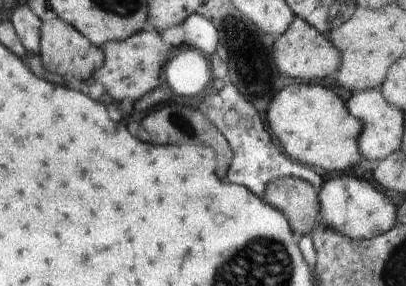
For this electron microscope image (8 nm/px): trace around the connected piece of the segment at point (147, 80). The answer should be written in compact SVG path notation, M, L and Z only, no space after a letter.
M151 28L139 31L123 40L102 43L100 49L104 52L104 63L92 72L91 80L102 84L105 91L108 91L108 95L118 101L124 97L138 100L159 87L160 69L172 54L172 47L170 47L172 44L169 40L163 41L161 34Z

